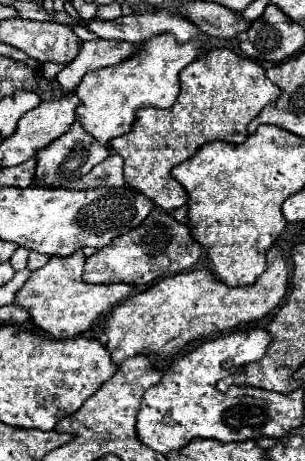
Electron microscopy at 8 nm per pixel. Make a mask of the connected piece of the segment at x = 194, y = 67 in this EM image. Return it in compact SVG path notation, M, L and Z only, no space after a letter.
M211 49L181 71L181 93L173 107L157 109L157 113L137 113L133 129L127 135L111 139L109 147L125 159L125 181L143 195L147 195L161 209L177 209L187 205L187 191L173 181L171 169L189 159L201 145L209 141L243 143L247 139L247 125L267 103L275 103L279 89L265 77L265 69L247 57L235 55L231 49Z

